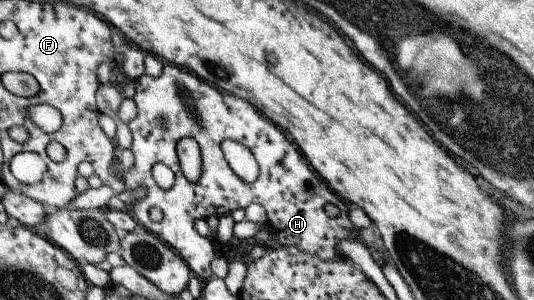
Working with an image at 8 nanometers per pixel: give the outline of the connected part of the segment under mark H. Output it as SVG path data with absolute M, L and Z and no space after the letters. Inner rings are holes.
M174 64L163 65L158 77L142 74L132 82L134 86L132 100L137 107L137 114L136 117L133 117L125 124L132 137L130 151L133 155L133 164L127 173L120 174L120 178L125 185L124 190L134 191L138 187L144 187L145 195L130 205L130 213L139 227L156 235L159 240L162 240L172 251L176 252L197 278L205 282L213 276L212 272L210 272L210 261L214 258L214 251L212 250L210 239L198 235L198 232L194 230L193 221L204 219L208 216L214 216L217 219L221 215L228 215L232 209L244 209L250 203L262 205L267 215L267 230L270 233L274 232L274 237L276 237L276 241L280 246L295 247L296 250L301 250L326 261L340 257L336 249L339 241L360 241L347 216L350 206L345 201L342 201L316 172L312 171L312 168L307 164L307 159L299 152L294 143L288 139L288 135L284 137L284 133L278 131L278 127L270 125L262 115L258 115L258 111L254 111L254 107L250 103L246 103L246 101L230 92L219 91L214 85L207 84L197 75ZM180 88L191 97L195 105L195 109L192 112L186 109L179 94ZM182 138L194 139L199 147L202 171L194 183L188 181L179 168L175 147L178 140ZM222 140L238 142L250 151L259 169L260 176L258 181L246 183L234 175L222 155L222 150L220 149ZM156 162L163 163L174 174L174 183L170 189L160 189L152 179L151 167ZM326 203L331 203L338 208L337 217L330 218L324 214L322 207Z

